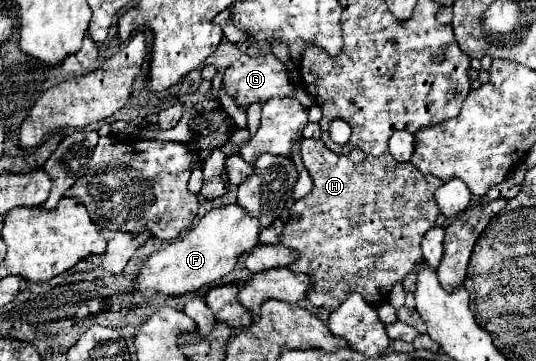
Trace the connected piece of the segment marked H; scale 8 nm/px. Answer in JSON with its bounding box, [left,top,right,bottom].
[280,139,442,311]

